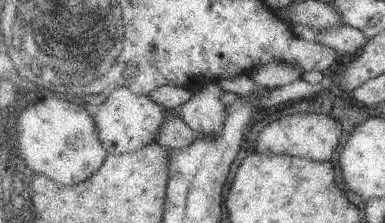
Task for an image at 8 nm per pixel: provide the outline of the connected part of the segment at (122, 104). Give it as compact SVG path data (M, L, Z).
M127 87L118 88L108 94L107 100L94 111L100 139L108 152L114 155L134 153L155 142L160 129L166 124L166 109L153 102L150 96L138 95Z

